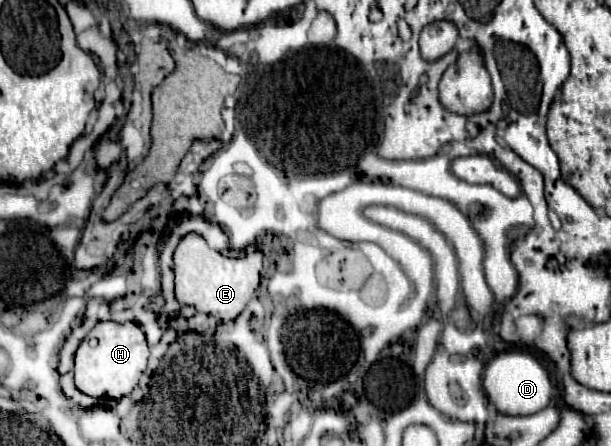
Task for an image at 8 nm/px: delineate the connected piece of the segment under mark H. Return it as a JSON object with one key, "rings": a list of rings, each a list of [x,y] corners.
{"rings":[[[98,322],[76,350],[76,366],[74,366],[76,388],[92,398],[120,400],[138,386],[146,370],[146,362],[148,362],[148,344],[138,324]]]}

